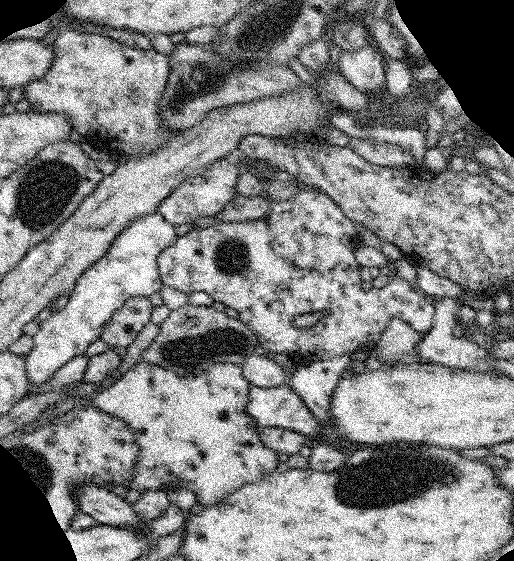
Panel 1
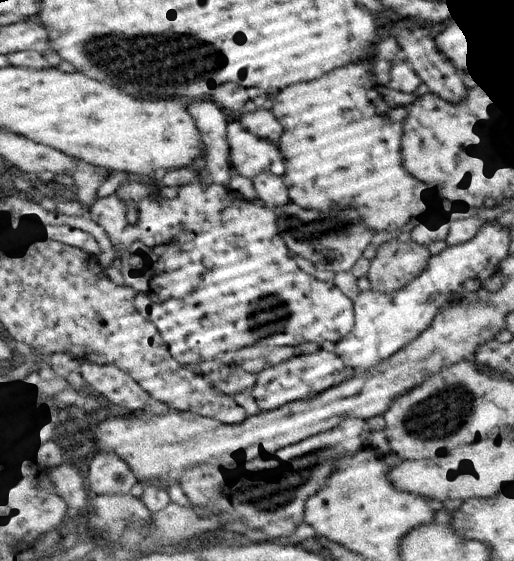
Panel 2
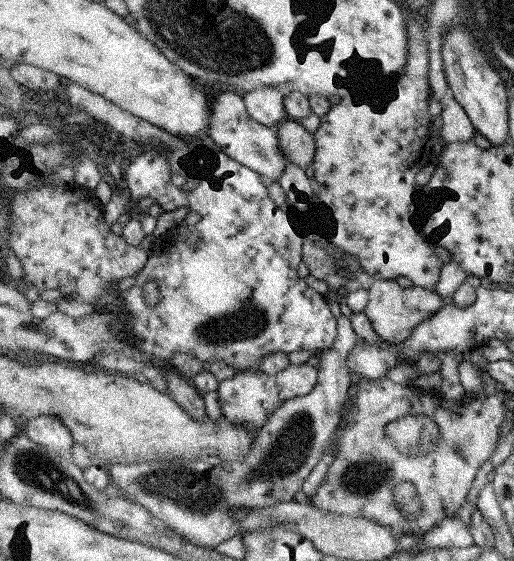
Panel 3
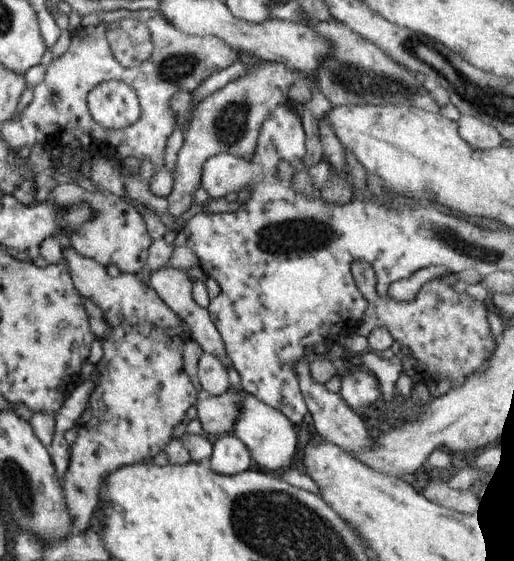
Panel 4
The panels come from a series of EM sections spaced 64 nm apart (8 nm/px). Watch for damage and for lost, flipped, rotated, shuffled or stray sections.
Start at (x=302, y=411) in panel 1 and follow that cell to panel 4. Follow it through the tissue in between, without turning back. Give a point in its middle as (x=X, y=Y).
(x=269, y=439)

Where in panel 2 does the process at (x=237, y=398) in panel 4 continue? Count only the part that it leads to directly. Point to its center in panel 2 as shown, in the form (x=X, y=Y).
(x=262, y=122)

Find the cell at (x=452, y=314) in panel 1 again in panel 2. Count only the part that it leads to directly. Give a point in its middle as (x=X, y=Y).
(x=88, y=177)

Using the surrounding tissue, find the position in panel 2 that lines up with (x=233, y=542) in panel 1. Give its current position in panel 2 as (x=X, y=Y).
(x=336, y=31)

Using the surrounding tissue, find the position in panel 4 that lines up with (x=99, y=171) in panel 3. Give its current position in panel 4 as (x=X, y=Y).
(x=404, y=404)

